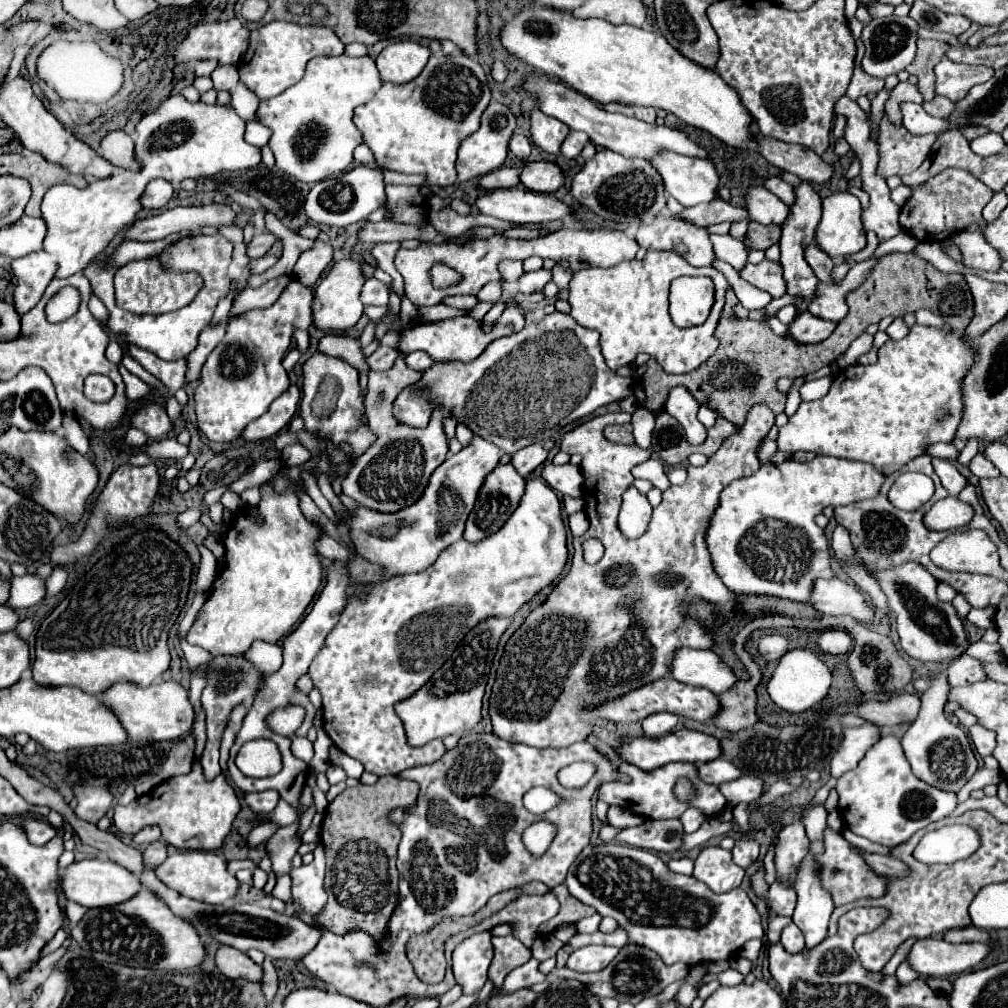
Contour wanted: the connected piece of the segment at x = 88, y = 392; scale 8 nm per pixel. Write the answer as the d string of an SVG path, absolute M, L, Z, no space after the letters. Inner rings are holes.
M89 375L85 379L85 397L91 399L91 401L97 401L97 399L107 401L107 399L111 399L113 389L115 389L113 383L107 377L103 377L103 375ZM95 393L99 393L101 397L97 397Z

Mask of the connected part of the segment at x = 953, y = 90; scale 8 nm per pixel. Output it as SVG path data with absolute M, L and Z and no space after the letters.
M943 57L935 65L935 75L937 75L935 93L957 103L963 97L967 97L973 85L987 83L993 77L993 69L985 65L963 65Z

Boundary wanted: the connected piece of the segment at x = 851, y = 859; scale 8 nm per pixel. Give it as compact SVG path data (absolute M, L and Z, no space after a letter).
M833 829L825 831L825 853L819 857L823 867L823 887L833 895L835 905L845 905L861 897L879 897L885 891L885 879L877 877L867 863L853 851L851 843L847 843L841 833L835 833Z

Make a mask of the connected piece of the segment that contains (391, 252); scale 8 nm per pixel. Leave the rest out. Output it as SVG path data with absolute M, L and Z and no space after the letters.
M379 243L379 245L375 245L375 247L371 249L371 255L373 255L373 259L377 261L377 265L379 265L385 273L391 275L391 279L393 279L393 289L395 289L395 293L403 299L403 297L405 297L405 287L403 287L405 283L403 283L399 271L395 269L395 255L397 255L399 249L401 249L401 243Z

